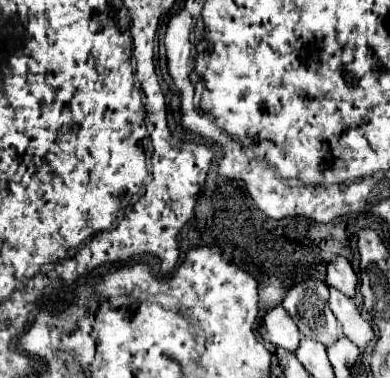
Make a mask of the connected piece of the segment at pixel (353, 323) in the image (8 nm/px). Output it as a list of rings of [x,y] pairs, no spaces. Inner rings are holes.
[[[329,287],[329,293],[331,293],[329,307],[331,307],[333,315],[337,317],[337,321],[341,323],[343,335],[347,335],[359,349],[365,349],[367,343],[373,339],[373,329],[361,317],[361,313],[355,305],[355,299],[343,295],[335,287]]]

